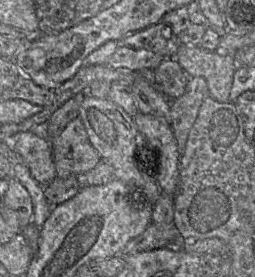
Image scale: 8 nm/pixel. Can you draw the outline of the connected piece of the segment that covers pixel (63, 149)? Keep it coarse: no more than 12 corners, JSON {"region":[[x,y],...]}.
{"region":[[78,117],[50,143],[57,177],[100,160]]}

